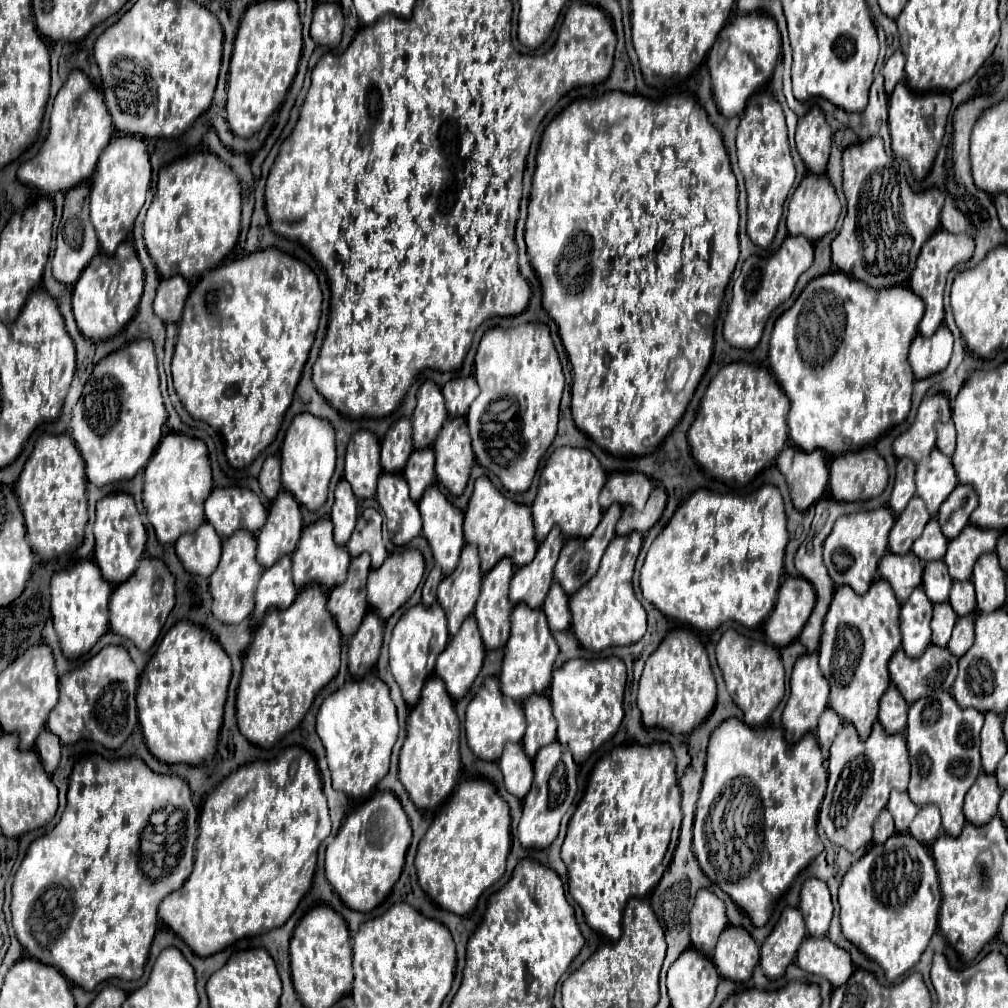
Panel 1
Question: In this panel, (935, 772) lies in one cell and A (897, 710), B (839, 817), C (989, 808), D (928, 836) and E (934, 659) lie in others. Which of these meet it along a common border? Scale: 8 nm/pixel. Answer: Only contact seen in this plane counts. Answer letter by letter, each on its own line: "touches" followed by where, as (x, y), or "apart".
A: touches (906, 719)
B: touches (908, 758)
C: touches (965, 796)
D: touches (938, 812)
E: touches (928, 695)

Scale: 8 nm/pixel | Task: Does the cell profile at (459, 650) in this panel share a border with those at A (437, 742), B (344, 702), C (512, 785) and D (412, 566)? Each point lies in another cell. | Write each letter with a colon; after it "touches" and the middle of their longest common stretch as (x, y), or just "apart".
A: touches (444, 686)
B: apart
C: apart
D: apart

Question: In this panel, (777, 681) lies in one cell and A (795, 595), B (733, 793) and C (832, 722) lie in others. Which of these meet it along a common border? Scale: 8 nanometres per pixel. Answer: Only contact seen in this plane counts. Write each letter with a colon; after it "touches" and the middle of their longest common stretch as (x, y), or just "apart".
A: touches (771, 644)
B: touches (753, 725)
C: apart

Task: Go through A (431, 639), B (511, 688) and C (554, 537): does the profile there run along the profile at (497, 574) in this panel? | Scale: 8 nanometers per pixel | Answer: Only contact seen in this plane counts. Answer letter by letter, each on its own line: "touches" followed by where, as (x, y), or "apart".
A: apart
B: touches (510, 626)
C: touches (508, 588)

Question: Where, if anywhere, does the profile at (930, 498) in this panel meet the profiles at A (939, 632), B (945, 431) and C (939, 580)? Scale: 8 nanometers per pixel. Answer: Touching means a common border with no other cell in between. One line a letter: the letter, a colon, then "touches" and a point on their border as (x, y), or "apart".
A: apart
B: touches (941, 452)
C: apart

